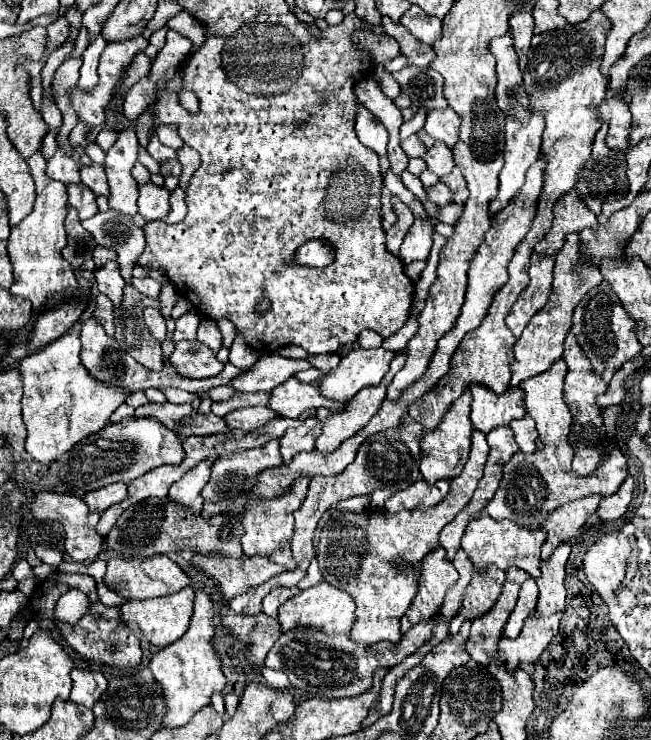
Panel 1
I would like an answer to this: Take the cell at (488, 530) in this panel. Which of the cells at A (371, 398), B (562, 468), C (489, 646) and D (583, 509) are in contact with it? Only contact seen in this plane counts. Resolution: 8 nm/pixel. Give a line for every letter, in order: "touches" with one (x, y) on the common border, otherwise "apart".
A: apart
B: touches (512, 521)
C: touches (520, 568)
D: touches (542, 544)

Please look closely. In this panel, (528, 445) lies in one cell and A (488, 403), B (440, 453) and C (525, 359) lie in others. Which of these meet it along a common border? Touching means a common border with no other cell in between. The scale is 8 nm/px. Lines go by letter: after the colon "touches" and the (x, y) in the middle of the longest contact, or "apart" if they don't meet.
A: touches (517, 419)
B: apart
C: apart

